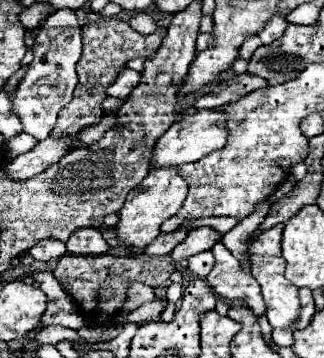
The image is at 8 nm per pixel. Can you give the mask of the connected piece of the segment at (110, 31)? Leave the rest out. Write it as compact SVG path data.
M99 18L82 28L83 54L79 58L79 84L75 88L73 100L61 108L57 124L51 136L73 136L85 124L97 124L103 116L103 100L107 98L107 88L119 76L119 72L127 66L133 58L151 58L157 48L161 46L165 36L165 28L157 28L153 34L143 36L135 32L125 20L113 18Z

